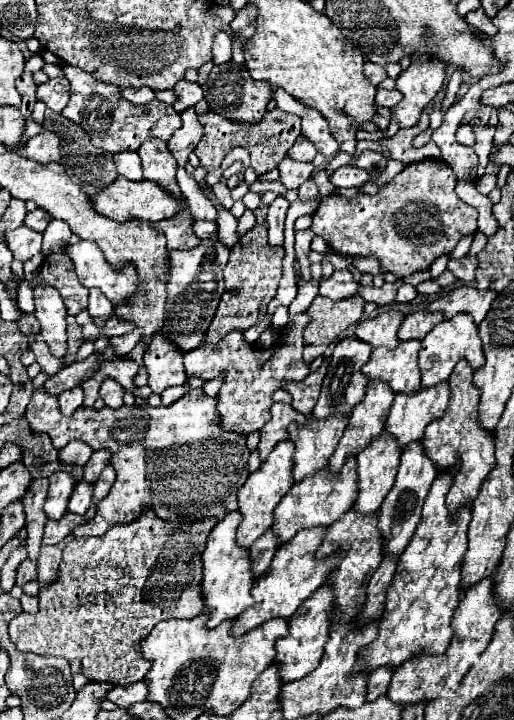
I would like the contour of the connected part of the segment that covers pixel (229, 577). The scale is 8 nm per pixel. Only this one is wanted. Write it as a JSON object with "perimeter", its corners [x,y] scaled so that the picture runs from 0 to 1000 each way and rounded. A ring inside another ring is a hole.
{"perimeter":[[[465,707],[442,713],[430,724],[422,724],[422,729],[414,732],[403,749],[403,760],[395,768],[395,807],[391,807],[399,838],[403,846],[411,849],[411,860],[403,871],[422,871],[438,860],[457,860],[465,851],[473,851],[473,846],[496,838],[488,829],[488,818],[496,813],[496,801],[488,793],[492,776],[484,763],[469,760],[457,746],[465,724],[469,724]]]}

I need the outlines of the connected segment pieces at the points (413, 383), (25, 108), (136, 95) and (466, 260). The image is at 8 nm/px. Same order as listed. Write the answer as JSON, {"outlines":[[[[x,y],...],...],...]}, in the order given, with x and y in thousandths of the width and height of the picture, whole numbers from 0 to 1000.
{"outlines":[[[[780,474],[768,485],[730,482],[718,501],[706,507],[706,518],[718,526],[753,529],[772,546],[800,546],[819,538],[819,518],[811,510],[811,490],[819,474]]],[[[45,101],[37,110],[33,110],[33,126],[37,126],[37,132],[41,132],[41,149],[37,149],[37,154],[49,160],[49,163],[56,163],[60,160],[60,154],[64,154],[64,146],[68,146],[68,124],[72,124],[72,118],[64,115],[64,107],[56,104],[56,101]]],[[[239,121],[235,124],[239,135],[263,146],[278,146],[278,143],[290,143],[302,138],[302,129],[286,121]]],[[[901,357],[901,360],[877,360],[870,374],[893,388],[893,390],[905,390],[905,393],[916,393],[924,388],[924,371],[928,371],[928,363],[924,357]]]]}

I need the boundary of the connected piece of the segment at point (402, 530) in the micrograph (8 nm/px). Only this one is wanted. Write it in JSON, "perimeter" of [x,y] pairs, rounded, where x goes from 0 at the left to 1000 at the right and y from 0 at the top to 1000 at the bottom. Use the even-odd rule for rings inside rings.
{"perimeter":[[[800,613],[780,632],[780,646],[772,654],[772,665],[765,679],[753,685],[745,701],[741,701],[741,713],[737,713],[737,735],[745,740],[749,749],[749,771],[780,771],[800,749],[800,743],[807,740],[807,732],[815,726],[819,718],[819,701],[835,685],[835,676],[842,671],[842,665],[850,663],[850,649],[846,643],[831,635],[823,613]]]}

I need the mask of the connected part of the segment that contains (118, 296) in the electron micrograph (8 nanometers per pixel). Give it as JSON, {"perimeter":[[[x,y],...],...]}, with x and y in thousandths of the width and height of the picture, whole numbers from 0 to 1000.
{"perimeter":[[[154,335],[130,343],[154,392],[165,399],[193,399],[220,424],[251,418],[270,401],[263,368],[220,371],[181,335]]]}

